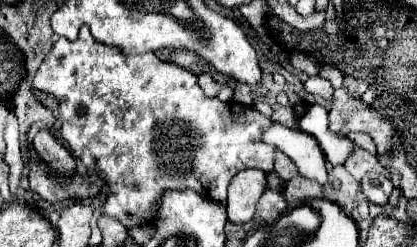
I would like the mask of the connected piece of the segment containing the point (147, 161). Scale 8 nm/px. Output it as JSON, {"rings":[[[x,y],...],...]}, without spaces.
{"rings":[[[81,26],[79,30],[79,38],[75,42],[67,40],[67,38],[59,38],[49,56],[43,60],[41,68],[35,74],[33,86],[49,92],[57,98],[59,102],[59,118],[61,118],[61,134],[65,138],[65,142],[69,144],[73,156],[77,156],[89,170],[97,172],[105,184],[107,184],[107,202],[103,206],[103,214],[117,218],[125,228],[133,228],[133,226],[141,226],[141,224],[153,224],[159,208],[161,208],[161,196],[165,194],[165,190],[195,190],[197,194],[213,200],[213,202],[221,202],[225,204],[227,200],[227,186],[231,182],[231,178],[245,170],[245,168],[259,168],[263,172],[271,172],[273,170],[273,160],[275,160],[275,148],[269,144],[261,142],[261,134],[269,128],[269,124],[273,124],[267,116],[263,116],[261,112],[257,112],[253,106],[245,106],[245,104],[237,104],[237,102],[221,102],[217,98],[207,98],[203,94],[203,90],[197,84],[197,76],[191,74],[189,70],[171,64],[171,62],[161,62],[153,52],[145,52],[145,54],[137,54],[137,56],[125,56],[119,50],[99,44],[97,40],[93,40],[91,32],[87,26]]]}

